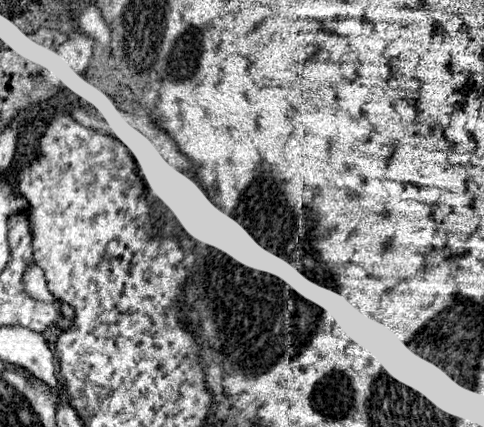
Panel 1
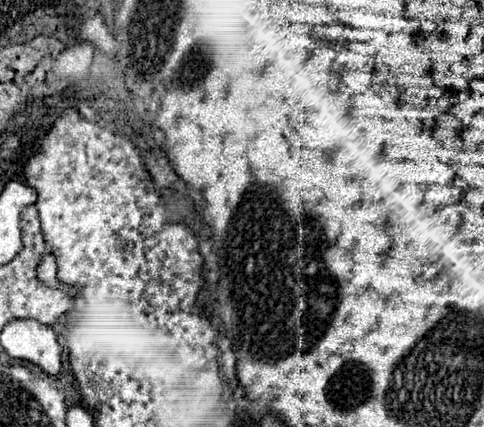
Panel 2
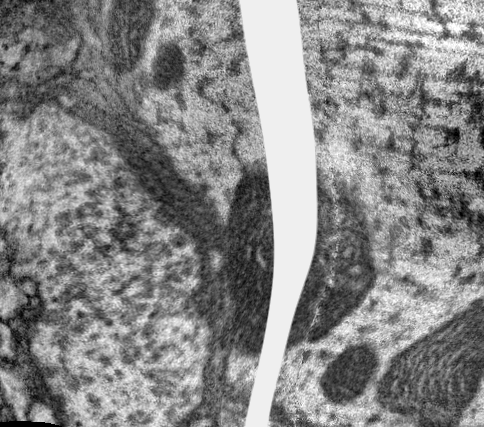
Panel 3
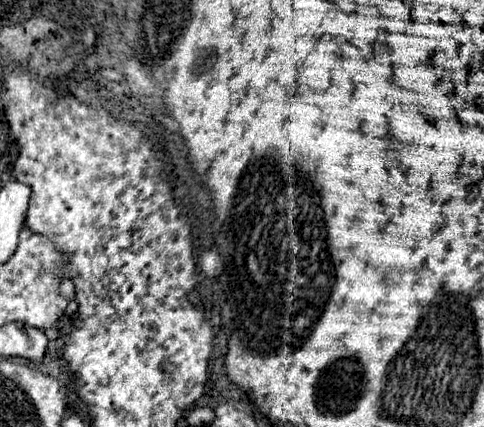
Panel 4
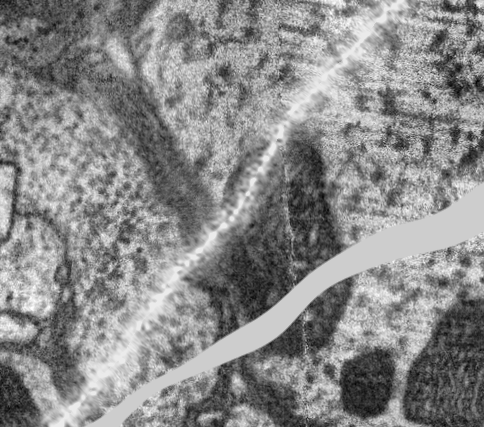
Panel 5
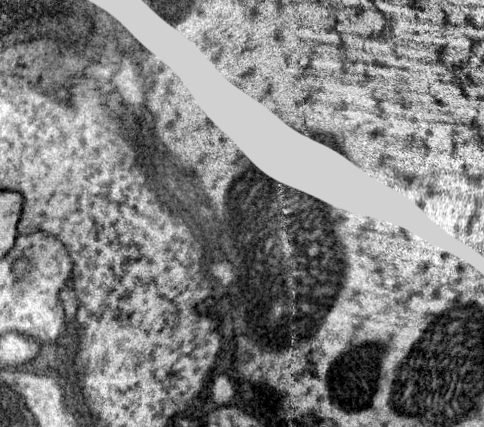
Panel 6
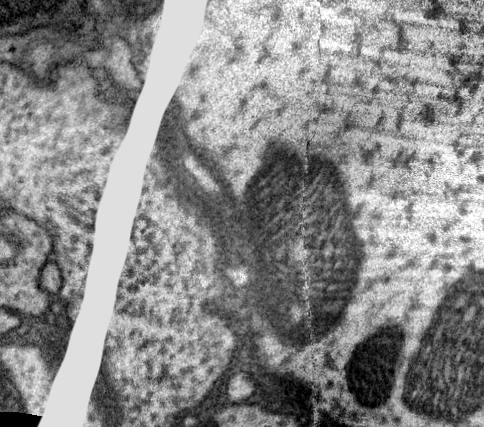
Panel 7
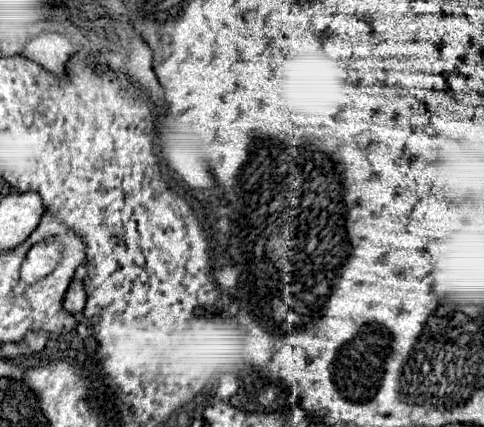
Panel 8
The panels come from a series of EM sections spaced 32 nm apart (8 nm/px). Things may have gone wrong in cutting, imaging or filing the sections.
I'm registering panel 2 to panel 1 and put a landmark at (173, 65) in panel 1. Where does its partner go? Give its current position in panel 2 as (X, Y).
(180, 78)

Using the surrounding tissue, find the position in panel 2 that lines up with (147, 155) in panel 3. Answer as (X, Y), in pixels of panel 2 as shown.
(161, 152)

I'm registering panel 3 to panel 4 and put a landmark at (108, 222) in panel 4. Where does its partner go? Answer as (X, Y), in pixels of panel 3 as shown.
(77, 219)

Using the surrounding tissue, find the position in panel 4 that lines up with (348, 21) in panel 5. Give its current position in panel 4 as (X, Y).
(354, 20)

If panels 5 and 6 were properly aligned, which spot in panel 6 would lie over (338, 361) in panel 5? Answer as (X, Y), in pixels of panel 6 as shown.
(324, 358)

